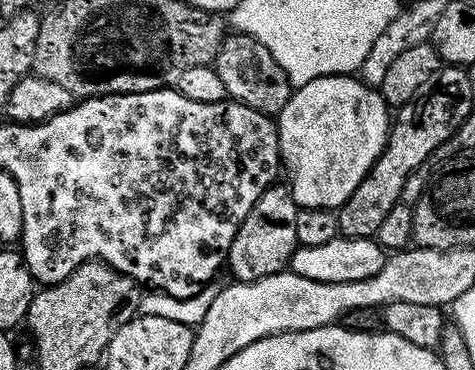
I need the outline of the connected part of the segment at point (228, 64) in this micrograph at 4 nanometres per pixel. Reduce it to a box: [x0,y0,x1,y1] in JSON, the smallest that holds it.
[213,33,293,117]

